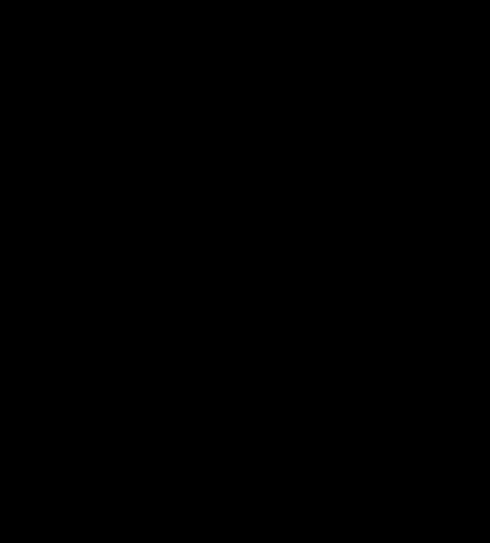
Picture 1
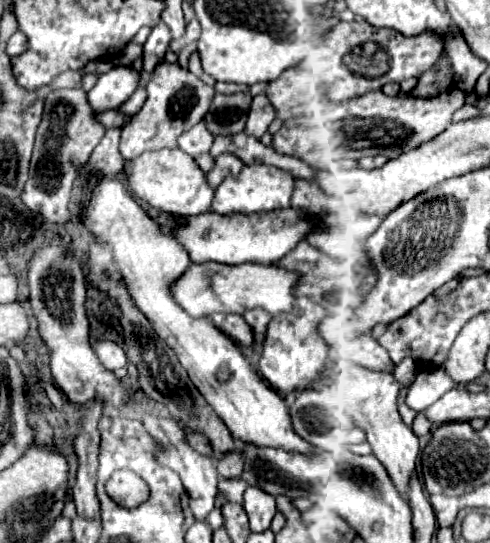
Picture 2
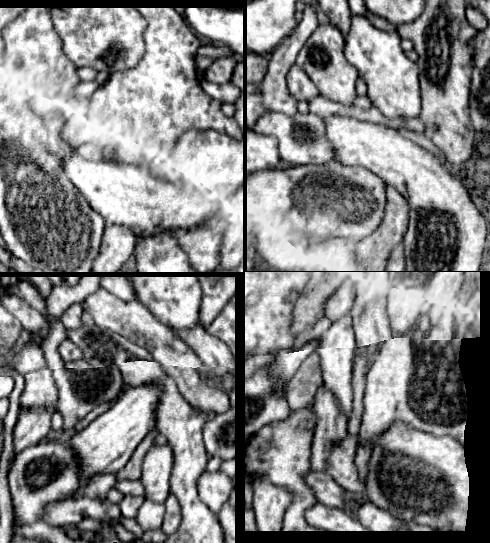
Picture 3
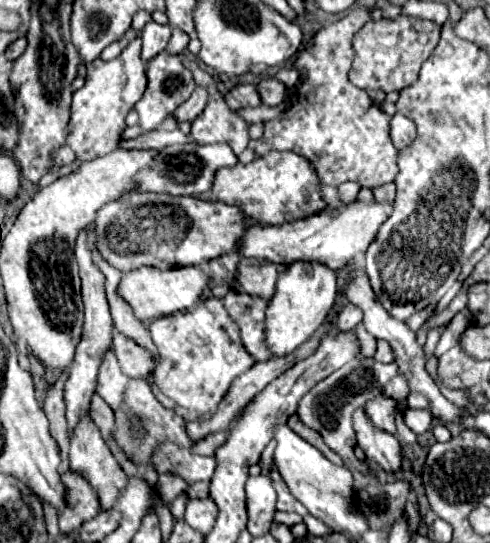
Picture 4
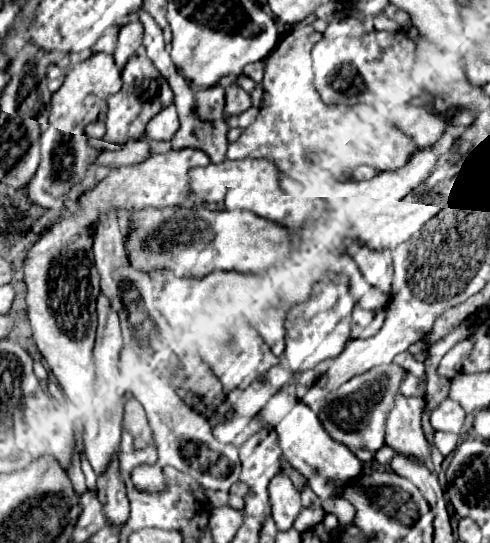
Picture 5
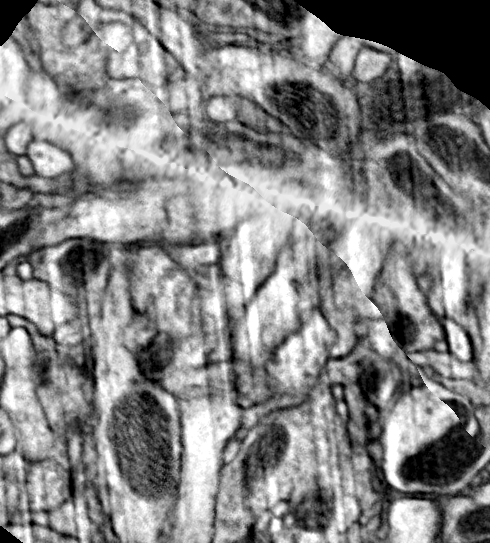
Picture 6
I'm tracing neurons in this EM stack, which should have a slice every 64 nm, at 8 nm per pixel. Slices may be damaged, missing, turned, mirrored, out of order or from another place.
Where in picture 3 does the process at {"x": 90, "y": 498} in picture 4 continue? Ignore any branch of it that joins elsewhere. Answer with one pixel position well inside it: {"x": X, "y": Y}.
{"x": 341, "y": 466}

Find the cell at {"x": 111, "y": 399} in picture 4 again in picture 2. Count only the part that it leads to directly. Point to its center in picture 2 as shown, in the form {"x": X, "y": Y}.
{"x": 198, "y": 474}

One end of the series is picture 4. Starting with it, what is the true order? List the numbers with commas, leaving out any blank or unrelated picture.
4, 3, 5, 6, 2

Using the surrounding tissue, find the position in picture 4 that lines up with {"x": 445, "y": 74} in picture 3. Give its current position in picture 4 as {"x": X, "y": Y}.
{"x": 46, "y": 102}

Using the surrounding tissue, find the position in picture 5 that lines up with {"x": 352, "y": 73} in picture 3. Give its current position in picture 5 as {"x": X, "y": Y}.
{"x": 112, "y": 104}

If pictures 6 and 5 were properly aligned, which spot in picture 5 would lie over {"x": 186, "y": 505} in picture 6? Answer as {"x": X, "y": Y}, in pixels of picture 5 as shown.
{"x": 430, "y": 175}

